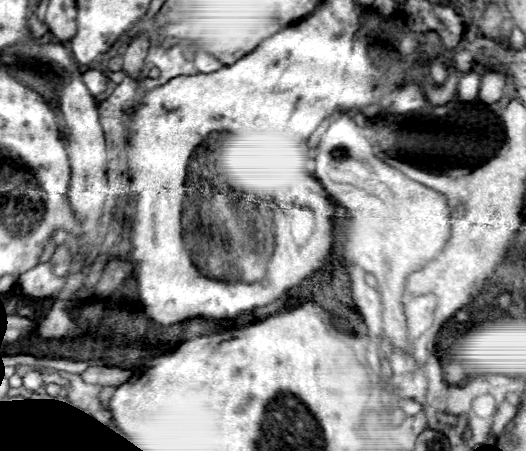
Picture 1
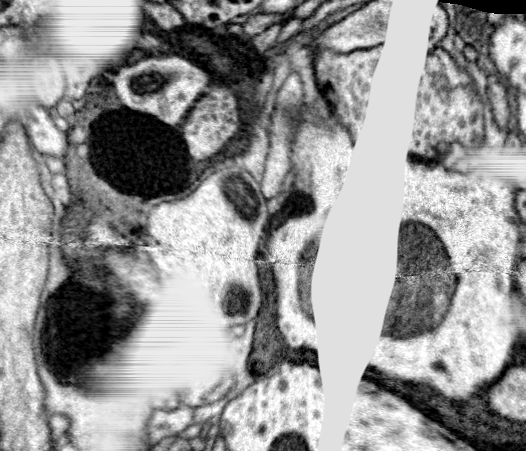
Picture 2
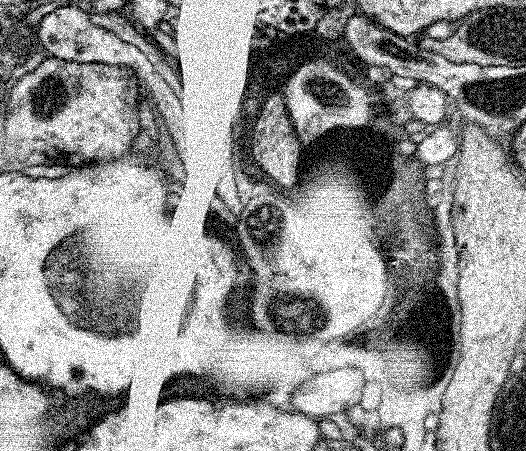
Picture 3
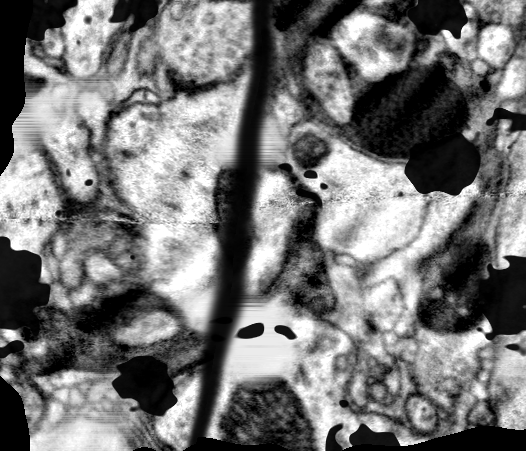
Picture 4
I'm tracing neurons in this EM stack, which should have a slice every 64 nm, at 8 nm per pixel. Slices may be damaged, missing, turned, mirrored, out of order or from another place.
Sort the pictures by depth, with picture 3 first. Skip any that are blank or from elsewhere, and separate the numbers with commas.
3, 2, 4, 1

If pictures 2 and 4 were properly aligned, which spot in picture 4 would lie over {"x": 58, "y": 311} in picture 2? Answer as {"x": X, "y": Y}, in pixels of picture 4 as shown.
{"x": 475, "y": 266}

